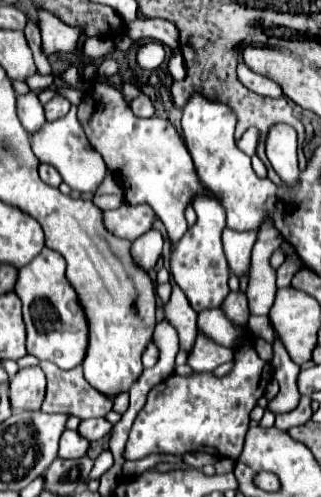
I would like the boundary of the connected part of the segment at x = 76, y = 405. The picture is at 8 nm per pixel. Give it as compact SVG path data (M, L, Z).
M41 361L41 369L47 377L47 395L41 411L69 413L81 419L105 417L111 411L113 397L99 395L99 391L85 381L81 365L63 371L49 361Z

